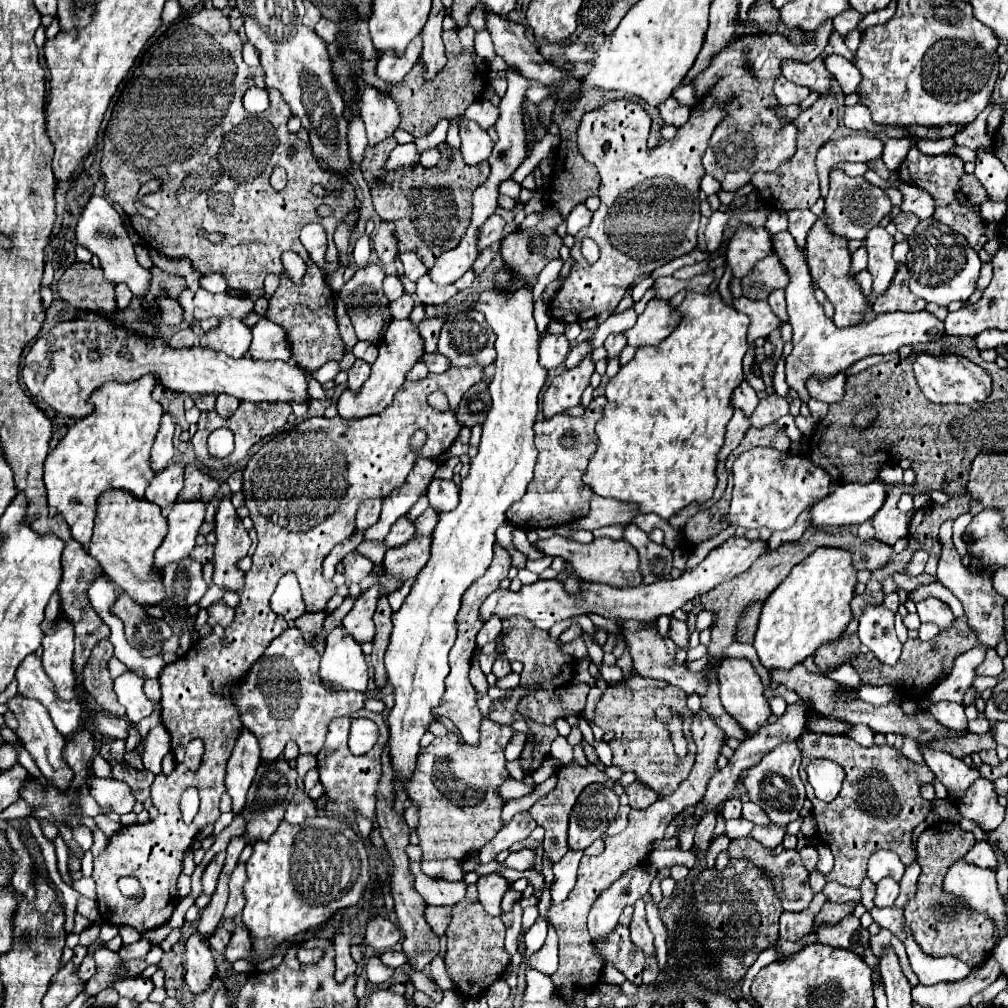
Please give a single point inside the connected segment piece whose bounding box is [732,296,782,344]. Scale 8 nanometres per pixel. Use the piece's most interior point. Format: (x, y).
(763, 319)

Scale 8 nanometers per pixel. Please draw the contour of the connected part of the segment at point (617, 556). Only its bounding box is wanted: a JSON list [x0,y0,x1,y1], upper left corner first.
[536,536,642,586]

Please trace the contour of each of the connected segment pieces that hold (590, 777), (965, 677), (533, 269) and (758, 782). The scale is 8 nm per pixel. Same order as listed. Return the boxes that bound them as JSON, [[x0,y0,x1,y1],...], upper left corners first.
[[528,762,608,864],[922,648,986,708],[502,208,564,282],[742,740,806,824]]

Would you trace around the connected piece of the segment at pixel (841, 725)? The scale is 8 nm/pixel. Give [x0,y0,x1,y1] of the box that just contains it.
[808,718,850,734]

